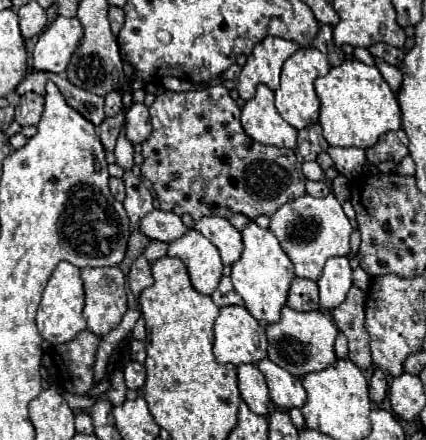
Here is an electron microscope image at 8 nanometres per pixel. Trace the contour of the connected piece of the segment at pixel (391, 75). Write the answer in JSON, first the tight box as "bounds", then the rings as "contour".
{"bounds":[375,58,403,92],"contour":[[[375,58],[375,66],[377,66],[379,72],[383,74],[383,78],[385,78],[387,84],[391,86],[391,90],[393,90],[393,92],[399,92],[401,82],[403,82],[403,74],[401,74],[401,70],[399,70],[397,66],[391,66],[391,64],[379,60],[379,58]]]}

